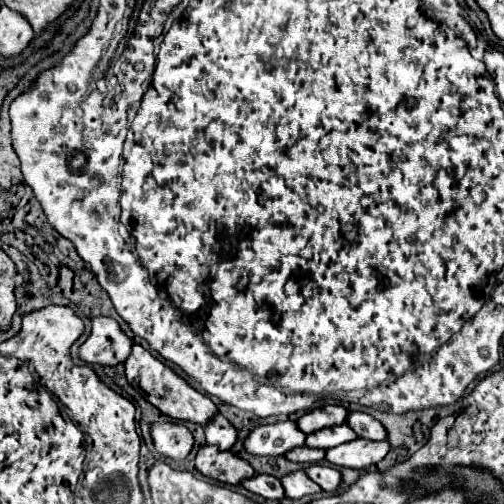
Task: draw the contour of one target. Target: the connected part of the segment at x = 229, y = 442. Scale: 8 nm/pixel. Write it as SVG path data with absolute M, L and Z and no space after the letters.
M217 414L217 418L205 426L205 440L207 444L215 444L219 450L231 450L237 442L237 428Z

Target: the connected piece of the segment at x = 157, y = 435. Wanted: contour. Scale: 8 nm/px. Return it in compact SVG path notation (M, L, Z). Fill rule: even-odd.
M169 422L153 424L151 436L153 436L155 448L163 456L173 458L173 460L185 460L195 444L191 432L181 424L169 424Z

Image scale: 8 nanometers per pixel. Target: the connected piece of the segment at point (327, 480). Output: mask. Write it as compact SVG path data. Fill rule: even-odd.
M313 464L305 470L305 474L317 482L325 492L335 492L341 484L341 472L337 468L331 468L331 466L323 466L323 464Z

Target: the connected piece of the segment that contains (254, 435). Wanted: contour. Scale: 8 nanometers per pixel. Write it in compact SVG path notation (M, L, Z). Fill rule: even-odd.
M275 422L257 426L245 440L245 450L255 456L285 456L289 450L305 446L307 434L299 430L297 422Z

